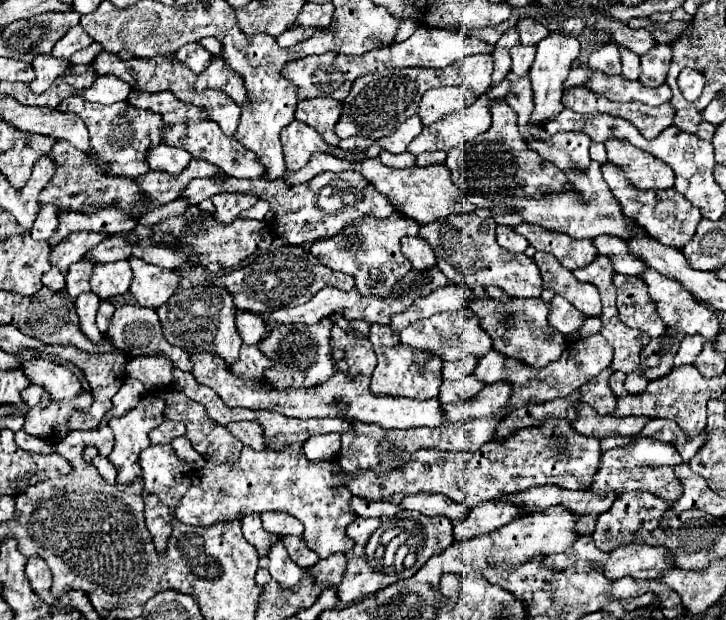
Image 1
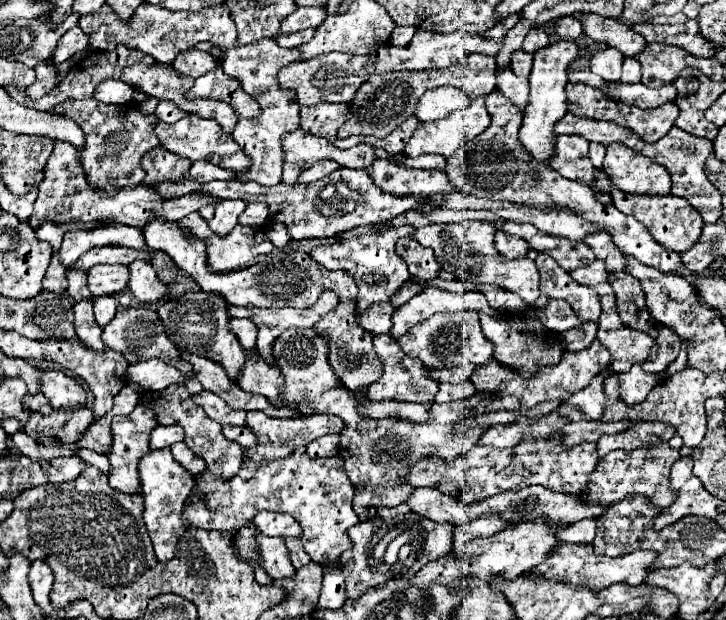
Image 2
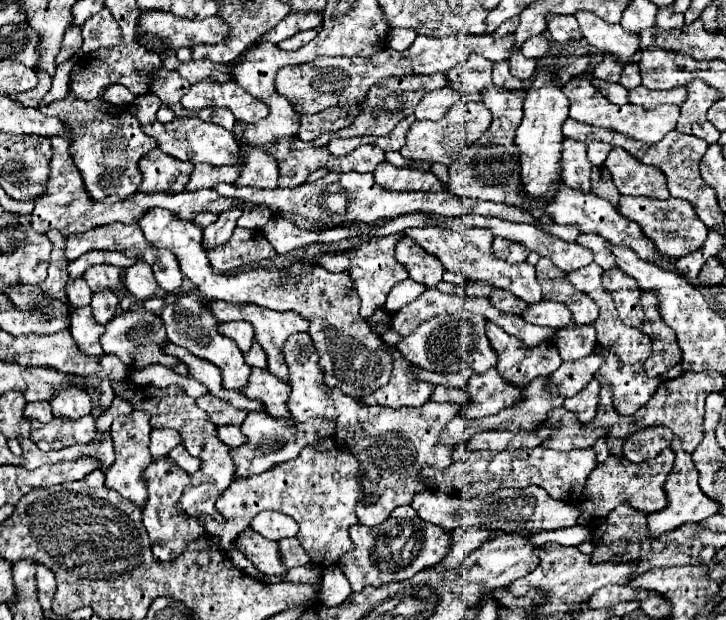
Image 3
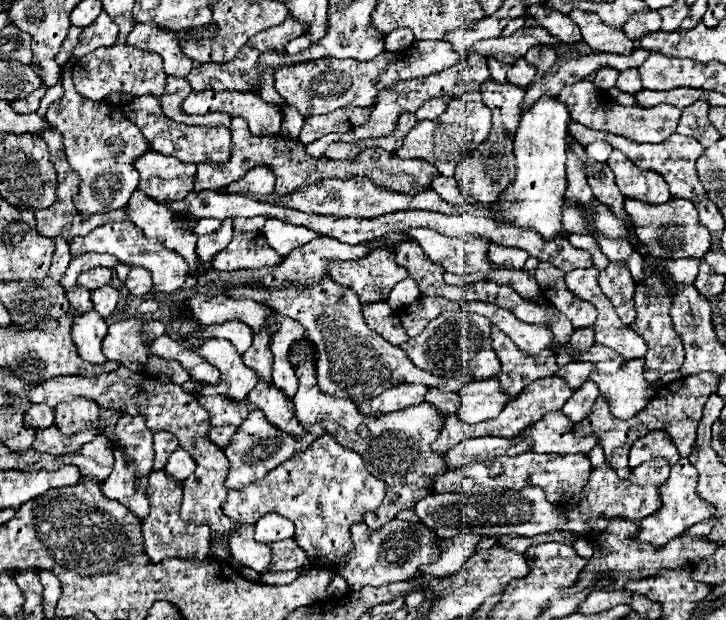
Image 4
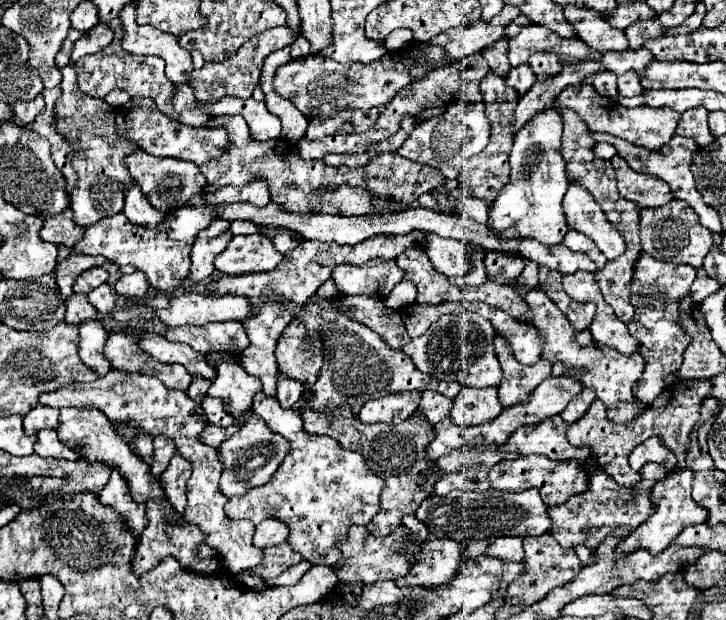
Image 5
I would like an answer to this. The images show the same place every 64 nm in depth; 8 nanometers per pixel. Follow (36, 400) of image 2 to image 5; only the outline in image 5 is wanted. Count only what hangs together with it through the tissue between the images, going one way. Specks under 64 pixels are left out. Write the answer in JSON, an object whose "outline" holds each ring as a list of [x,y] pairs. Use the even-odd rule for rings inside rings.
{"outline":[[[38,404],[24,416],[24,432],[28,432],[28,436],[34,436],[44,428],[58,430],[58,426],[60,426],[60,414],[56,408]]]}

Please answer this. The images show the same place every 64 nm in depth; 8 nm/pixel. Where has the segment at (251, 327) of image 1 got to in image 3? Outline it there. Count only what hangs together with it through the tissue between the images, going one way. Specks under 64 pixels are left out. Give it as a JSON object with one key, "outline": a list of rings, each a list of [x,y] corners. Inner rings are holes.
{"outline":[[[226,322],[226,324],[220,324],[218,332],[222,336],[228,336],[230,340],[234,340],[236,346],[240,348],[240,352],[248,352],[248,348],[252,346],[252,340],[254,340],[252,326],[244,324],[244,322]]]}

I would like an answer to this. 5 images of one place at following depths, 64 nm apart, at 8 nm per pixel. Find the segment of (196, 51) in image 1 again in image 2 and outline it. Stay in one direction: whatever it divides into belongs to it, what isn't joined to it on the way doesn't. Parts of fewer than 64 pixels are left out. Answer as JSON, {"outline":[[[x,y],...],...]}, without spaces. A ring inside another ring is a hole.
{"outline":[[[194,48],[194,50],[188,50],[188,52],[180,52],[176,56],[176,60],[172,62],[172,66],[186,76],[198,78],[198,76],[214,70],[218,66],[218,62],[212,60],[212,56],[208,56],[208,52]]]}

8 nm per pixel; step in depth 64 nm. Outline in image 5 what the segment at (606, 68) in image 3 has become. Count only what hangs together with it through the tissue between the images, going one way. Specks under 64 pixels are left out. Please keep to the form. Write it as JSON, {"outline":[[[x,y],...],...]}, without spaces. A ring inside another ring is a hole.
{"outline":[[[608,70],[598,72],[598,74],[594,76],[594,80],[592,80],[592,86],[594,86],[596,92],[602,94],[602,96],[614,98],[614,96],[618,94],[618,90],[616,90],[616,74],[612,74],[612,72],[608,72]]]}

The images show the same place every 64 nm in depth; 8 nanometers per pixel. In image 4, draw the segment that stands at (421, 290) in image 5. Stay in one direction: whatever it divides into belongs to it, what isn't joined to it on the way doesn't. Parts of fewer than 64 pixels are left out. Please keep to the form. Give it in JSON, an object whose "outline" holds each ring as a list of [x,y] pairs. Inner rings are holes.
{"outline":[[[404,240],[396,248],[396,264],[408,270],[408,276],[418,282],[420,296],[442,296],[448,300],[464,300],[464,288],[448,286],[444,282],[444,270],[432,264],[422,248],[414,240]]]}

